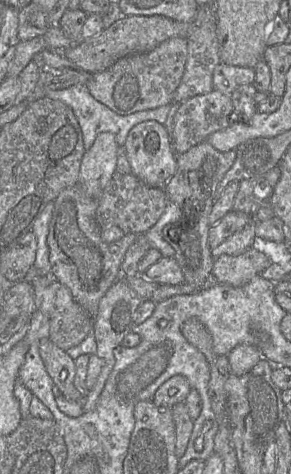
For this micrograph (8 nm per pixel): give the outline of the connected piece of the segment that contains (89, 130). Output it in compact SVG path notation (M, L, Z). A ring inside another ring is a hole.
M82 84L73 85L65 89L49 91L46 94L46 97L59 100L72 109L82 129L85 151L92 147L97 135L102 132L114 134L117 144L122 147L126 142L129 131L135 125L148 120L155 120L164 125L172 108L171 104L166 104L154 109L138 111L129 115L120 115L96 100L87 89L87 86Z

